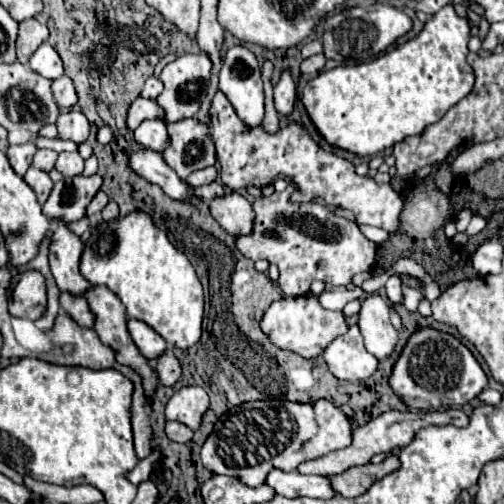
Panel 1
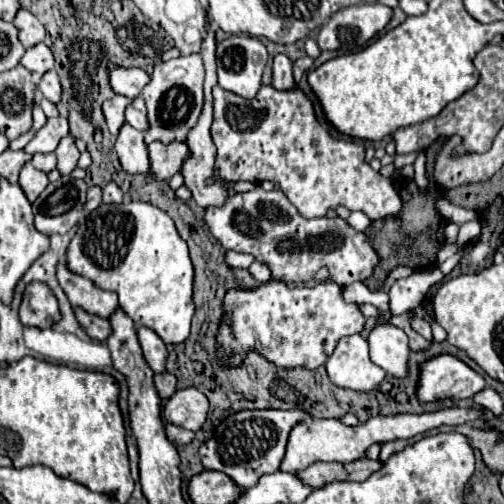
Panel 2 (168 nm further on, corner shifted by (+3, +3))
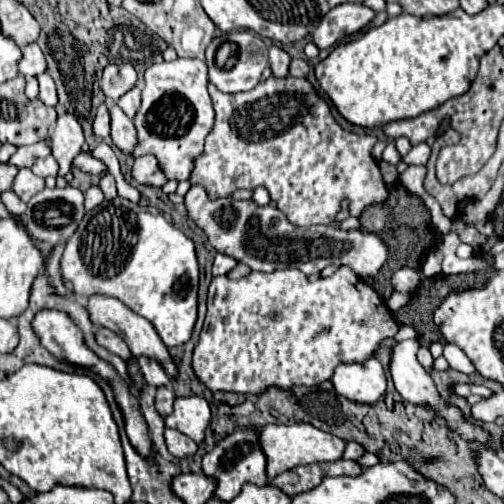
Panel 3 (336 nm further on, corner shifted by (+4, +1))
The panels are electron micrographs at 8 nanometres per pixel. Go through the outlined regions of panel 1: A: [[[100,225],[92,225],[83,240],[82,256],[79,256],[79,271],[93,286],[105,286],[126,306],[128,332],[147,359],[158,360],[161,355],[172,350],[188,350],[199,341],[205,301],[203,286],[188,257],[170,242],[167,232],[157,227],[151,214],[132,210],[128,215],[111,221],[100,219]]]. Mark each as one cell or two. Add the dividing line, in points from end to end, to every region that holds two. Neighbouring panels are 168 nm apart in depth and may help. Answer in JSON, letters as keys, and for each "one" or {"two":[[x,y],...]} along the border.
{"A":{"two":[[129,319],[137,318],[151,326],[170,348]]}}

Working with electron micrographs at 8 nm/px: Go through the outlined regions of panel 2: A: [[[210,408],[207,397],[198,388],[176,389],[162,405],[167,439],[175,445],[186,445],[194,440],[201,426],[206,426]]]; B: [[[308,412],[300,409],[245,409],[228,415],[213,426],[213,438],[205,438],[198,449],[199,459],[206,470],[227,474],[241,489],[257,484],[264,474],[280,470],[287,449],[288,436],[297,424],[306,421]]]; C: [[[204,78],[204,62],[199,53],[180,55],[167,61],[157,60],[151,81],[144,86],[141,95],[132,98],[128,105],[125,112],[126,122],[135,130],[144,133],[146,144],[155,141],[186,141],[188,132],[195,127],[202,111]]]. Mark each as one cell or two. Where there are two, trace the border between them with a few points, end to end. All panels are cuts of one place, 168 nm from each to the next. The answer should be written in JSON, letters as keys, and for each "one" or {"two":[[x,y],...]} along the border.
{"A":{"two":[[165,423],[174,423],[195,433]]},"B":"one","C":{"two":[[141,95],[147,113],[147,130],[143,132]]}}

